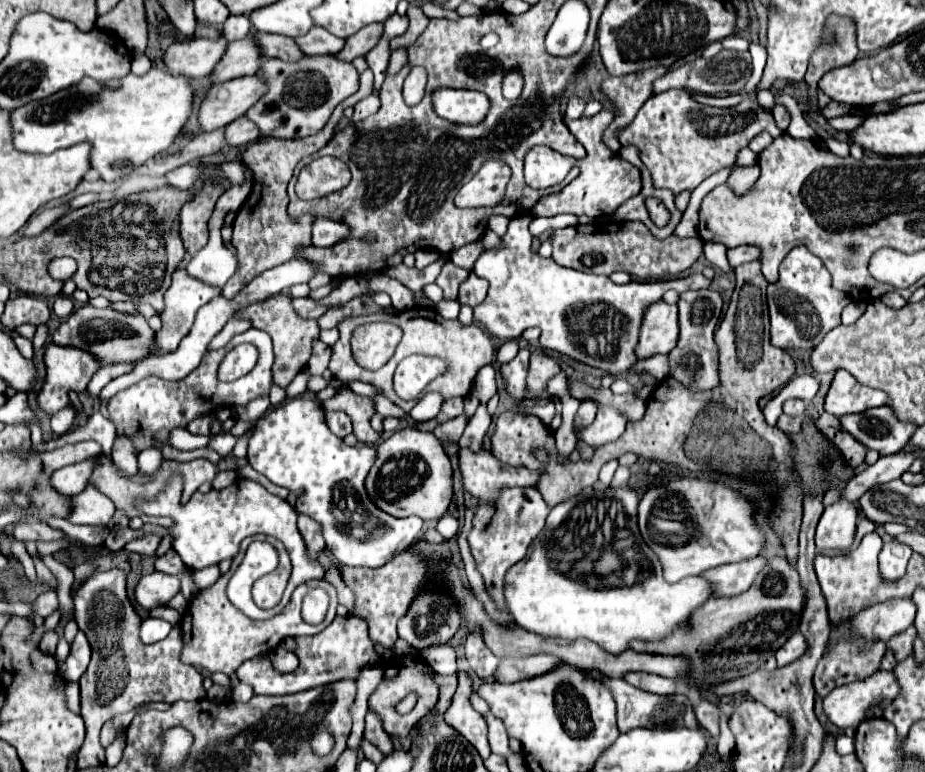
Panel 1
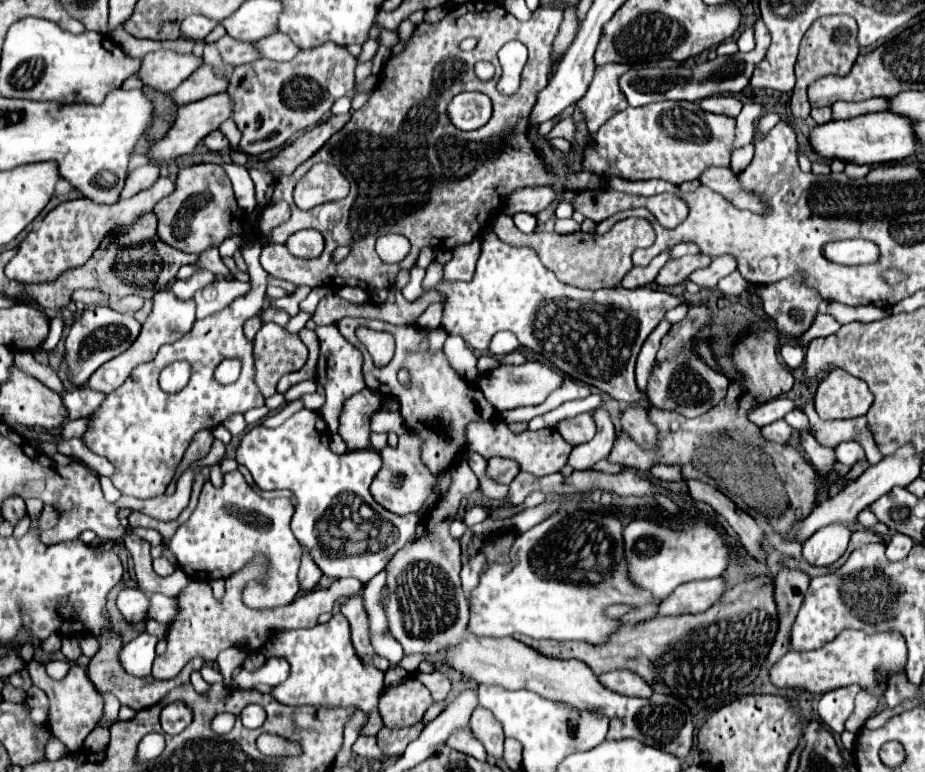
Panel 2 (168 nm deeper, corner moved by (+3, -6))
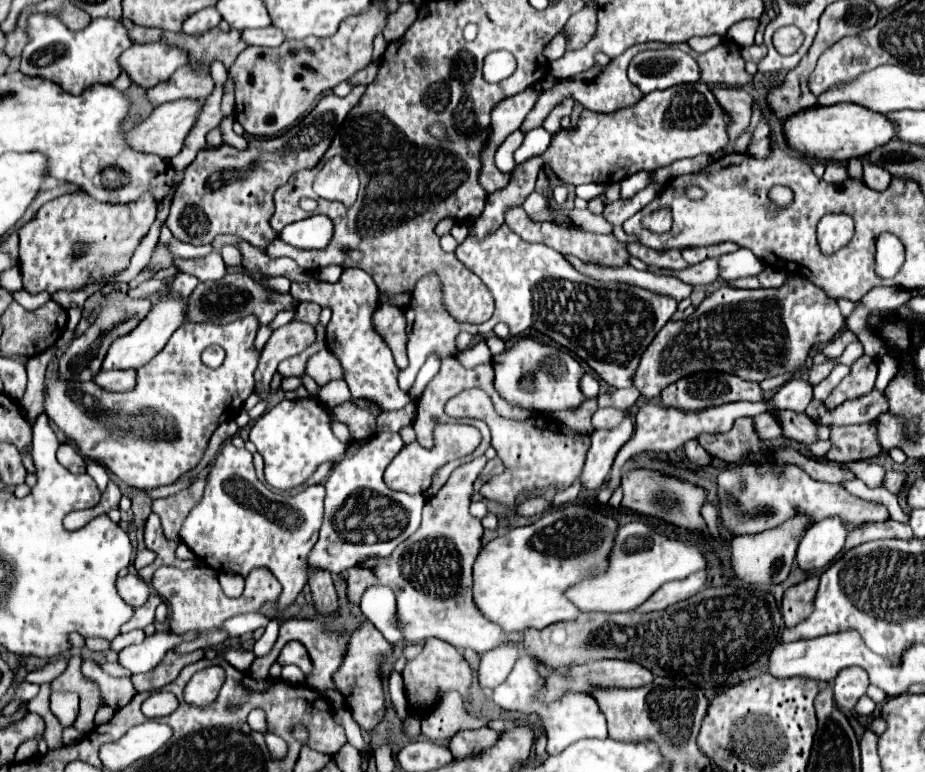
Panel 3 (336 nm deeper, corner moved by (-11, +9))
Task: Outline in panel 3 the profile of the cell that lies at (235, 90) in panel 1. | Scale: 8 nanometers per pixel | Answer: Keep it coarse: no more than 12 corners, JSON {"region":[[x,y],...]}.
{"region":[[206,100],[158,106],[126,134],[134,150],[174,158]]}

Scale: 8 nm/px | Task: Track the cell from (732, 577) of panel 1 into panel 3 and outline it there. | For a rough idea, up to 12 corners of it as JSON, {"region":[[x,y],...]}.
{"region":[[706,570],[664,584],[638,610],[664,610],[696,596]]}

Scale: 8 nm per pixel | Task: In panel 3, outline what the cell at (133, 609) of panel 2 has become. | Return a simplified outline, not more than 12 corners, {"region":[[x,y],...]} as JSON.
{"region":[[140,576],[118,578],[120,596],[134,608],[144,606],[150,586]]}

